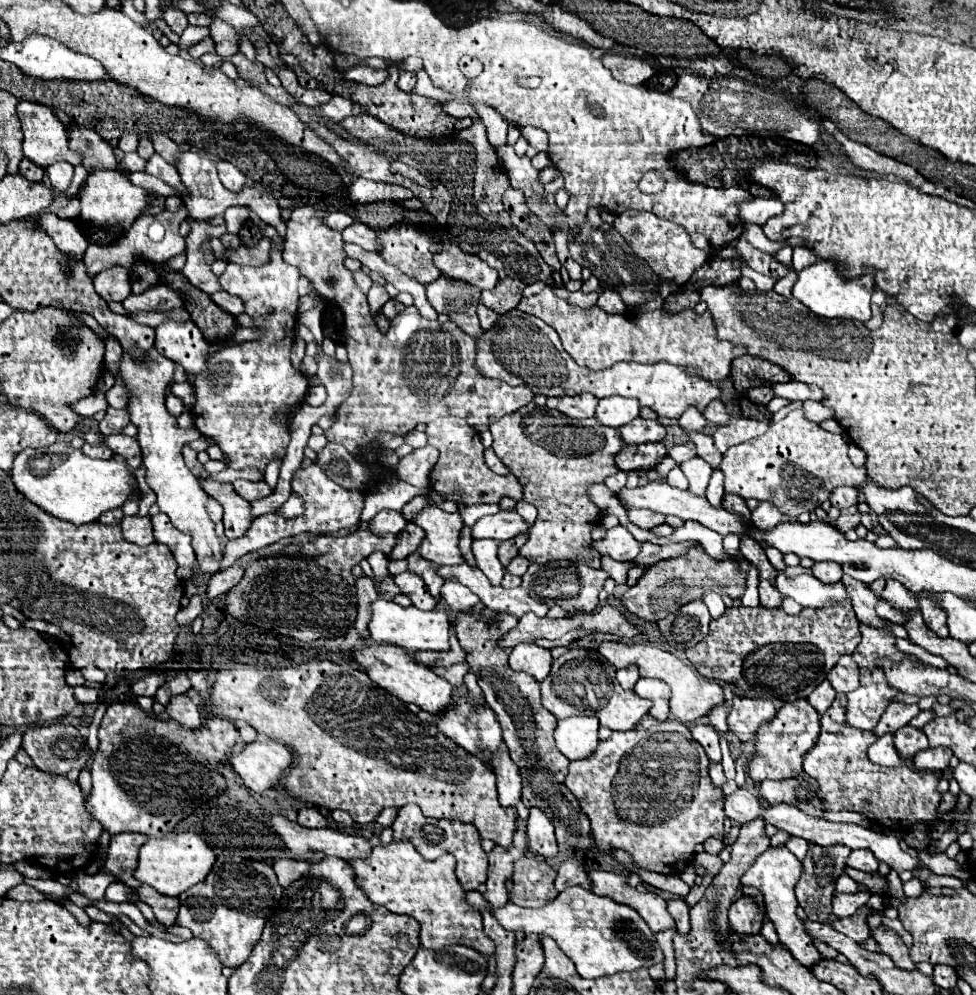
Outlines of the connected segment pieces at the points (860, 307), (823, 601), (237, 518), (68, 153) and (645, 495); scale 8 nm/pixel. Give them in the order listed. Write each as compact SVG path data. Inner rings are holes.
M817 260L815 264L803 268L793 286L793 298L805 304L811 312L823 318L851 318L859 322L867 322L871 318L871 294L873 294L873 278L859 276L853 280L845 280L835 272L835 262Z
M777 574L775 578L777 588L781 594L793 598L799 602L803 608L827 608L827 604L843 604L849 598L847 588L841 582L835 584L825 584L811 574L801 574L795 578L787 578L785 574Z
M203 480L201 482L203 490L215 498L225 514L223 514L223 524L225 524L225 536L229 540L241 538L253 524L253 514L251 514L251 502L245 502L239 494L233 494L231 484L221 484L213 480Z
M21 100L17 106L17 114L21 120L21 128L23 128L23 156L31 162L35 162L41 168L47 168L59 160L67 160L71 164L79 164L81 156L77 152L73 152L69 148L69 140L67 140L67 128L61 124L61 120L53 114L51 108L43 106L43 104L35 104L35 102L25 102Z
M649 482L647 486L637 486L637 488L621 488L617 494L617 500L623 504L623 508L647 508L653 512L661 512L661 514L673 514L679 516L681 520L697 520L703 526L709 526L711 530L719 532L719 534L737 534L741 536L745 532L745 522L741 522L741 518L729 514L723 508L713 508L707 498L697 498L693 494L689 494L687 490L677 490L673 486L669 486L667 482Z

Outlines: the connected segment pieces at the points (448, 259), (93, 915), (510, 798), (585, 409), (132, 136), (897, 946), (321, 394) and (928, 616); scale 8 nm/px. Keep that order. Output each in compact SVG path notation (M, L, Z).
M451 246L433 256L435 266L439 268L441 276L463 280L477 290L493 290L499 282L499 274L487 262L473 254L465 254L461 248Z
M83 906L83 910L87 912L87 916L93 920L93 922L105 922L105 924L109 924L109 922L113 922L113 916L111 914L105 914L105 912L101 912L97 906Z
M501 746L501 754L497 754L497 758L491 758L491 766L497 776L499 804L503 808L517 808L517 802L521 798L521 778L515 762L507 754L507 746Z
M577 394L577 396L551 396L547 398L547 406L559 410L561 414L575 418L575 420L585 420L593 418L595 406L599 398L593 394Z
M129 132L129 134L123 134L119 138L119 150L123 152L137 152L137 146L139 146L139 136L135 132Z
M875 928L871 930L871 936L879 942L879 952L887 954L897 968L907 972L915 970L915 962L909 958L909 948L903 944L899 934L889 928Z
M311 386L309 394L305 396L305 402L311 406L321 406L325 402L325 398L327 398L327 392L323 386Z
M923 590L923 592L913 592L913 596L915 596L917 602L919 602L919 610L923 612L925 624L927 624L937 636L945 638L945 636L949 634L949 632L947 632L947 622L945 622L947 612L939 606L939 602L937 602L937 598L935 598L937 594Z

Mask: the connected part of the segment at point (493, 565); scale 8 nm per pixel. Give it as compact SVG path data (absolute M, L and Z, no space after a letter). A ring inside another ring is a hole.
M489 540L475 542L475 562L485 572L485 576L493 586L499 586L505 574L505 568L497 558L497 546L499 542L489 542Z

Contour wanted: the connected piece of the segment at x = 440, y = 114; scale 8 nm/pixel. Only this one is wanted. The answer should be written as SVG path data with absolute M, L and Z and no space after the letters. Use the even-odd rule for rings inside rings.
M395 64L389 66L389 76L383 84L379 86L369 86L369 98L365 98L365 102L361 102L359 106L379 118L381 122L385 122L387 126L393 126L395 130L399 130L405 136L413 136L413 138L439 138L439 136L451 136L453 130L453 116L447 116L439 104L435 104L433 100L427 100L425 96L419 94L409 94L397 88L397 78L399 78L399 68Z

